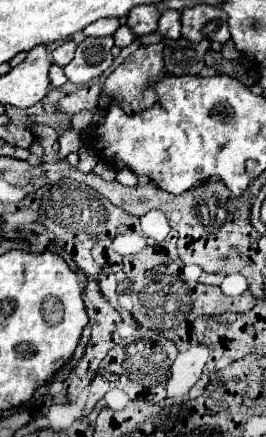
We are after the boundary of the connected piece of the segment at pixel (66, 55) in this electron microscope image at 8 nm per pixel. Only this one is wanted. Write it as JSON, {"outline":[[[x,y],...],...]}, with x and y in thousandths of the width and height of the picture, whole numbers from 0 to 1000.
{"outline":[[[256,89],[256,94],[241,94],[233,103],[218,103],[195,117],[195,135],[203,135],[211,149],[241,153],[241,149],[256,149],[278,135],[278,117],[286,117],[286,98],[271,89]]]}

